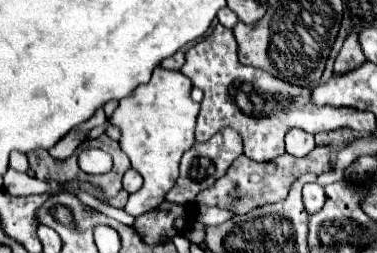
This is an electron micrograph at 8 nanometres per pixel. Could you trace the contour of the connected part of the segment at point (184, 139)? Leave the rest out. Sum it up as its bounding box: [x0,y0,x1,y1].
[109,67,201,217]

